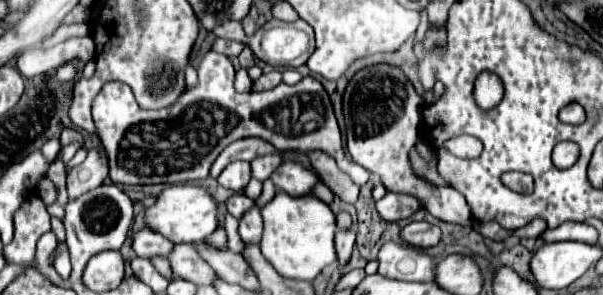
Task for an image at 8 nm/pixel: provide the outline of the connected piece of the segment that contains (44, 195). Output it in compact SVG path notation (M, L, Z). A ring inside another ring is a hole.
M44 176L44 178L38 182L38 194L40 194L42 202L44 202L46 208L48 208L48 206L52 206L52 204L56 202L56 198L58 198L58 188L56 188L56 184L54 184L48 176Z

